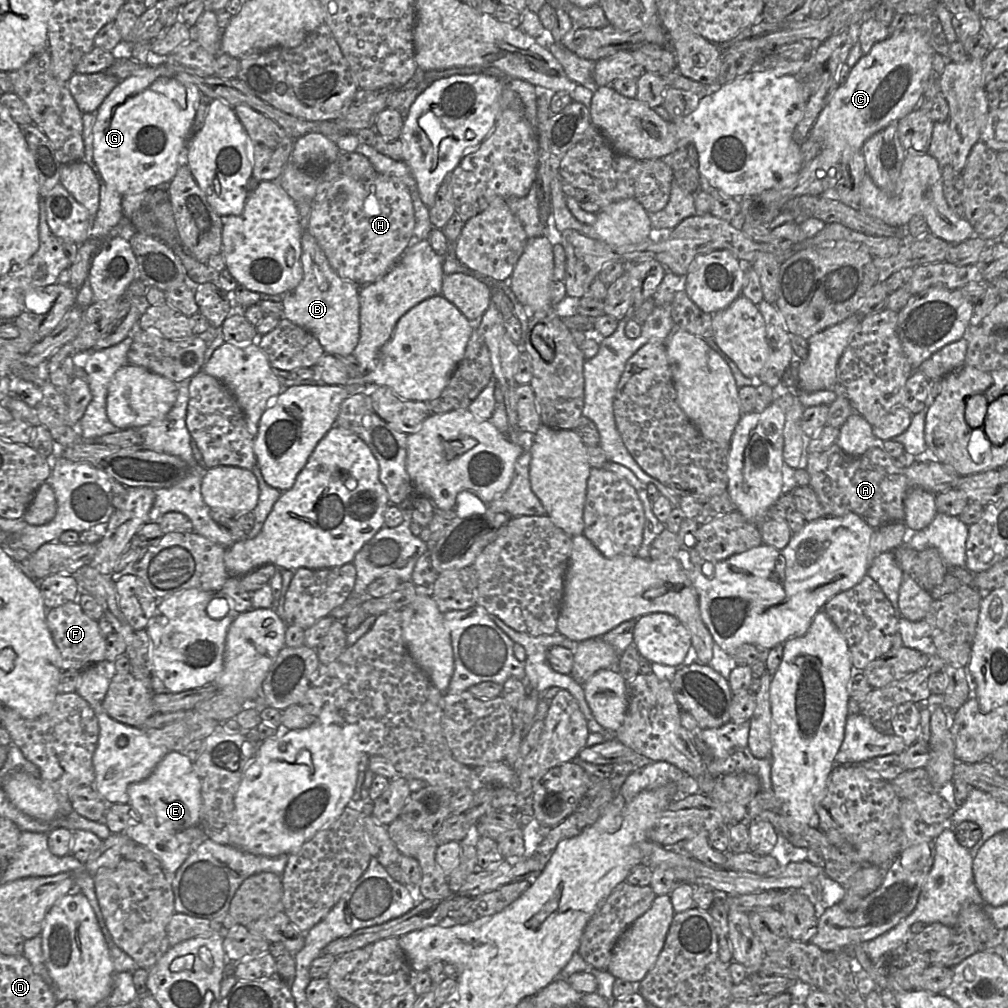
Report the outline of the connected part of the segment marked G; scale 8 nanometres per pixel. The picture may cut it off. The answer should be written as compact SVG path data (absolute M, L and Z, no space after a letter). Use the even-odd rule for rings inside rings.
M165 64L151 68L144 75L121 80L95 112L93 158L104 181L121 195L139 194L151 188L166 187L178 167L186 163L187 142L202 100L202 93L189 81L186 73L176 72Z

